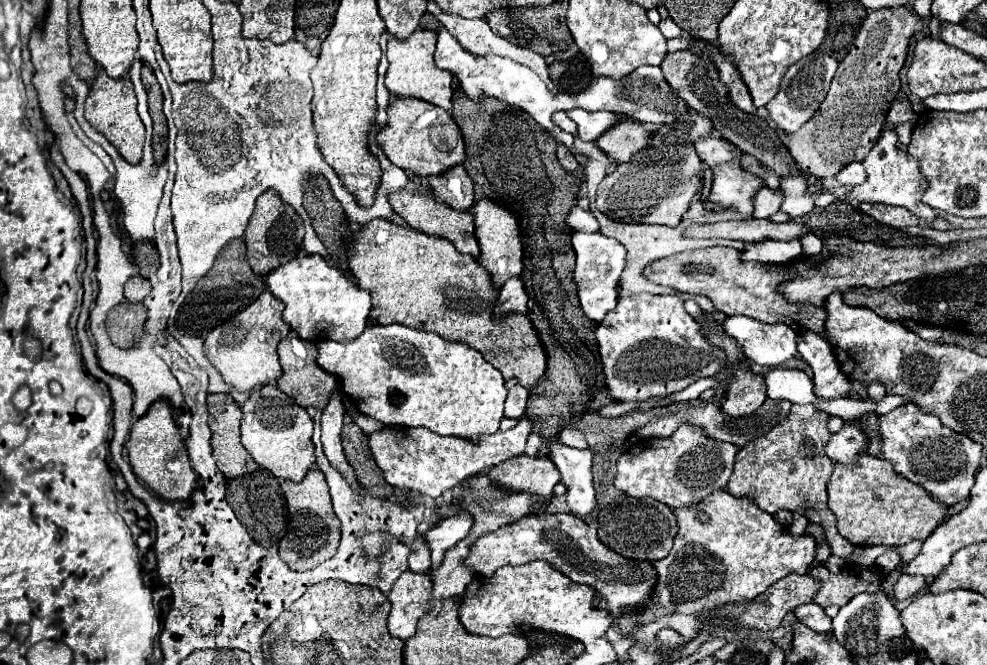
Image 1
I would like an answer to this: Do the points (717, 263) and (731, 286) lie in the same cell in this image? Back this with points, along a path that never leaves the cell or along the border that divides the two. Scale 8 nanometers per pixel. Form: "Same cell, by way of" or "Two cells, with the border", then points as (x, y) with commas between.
Same cell, by way of (727, 273)

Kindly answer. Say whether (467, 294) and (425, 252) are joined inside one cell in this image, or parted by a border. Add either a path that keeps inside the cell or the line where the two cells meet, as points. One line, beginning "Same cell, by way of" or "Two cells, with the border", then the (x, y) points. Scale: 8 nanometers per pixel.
Same cell, by way of (447, 290)

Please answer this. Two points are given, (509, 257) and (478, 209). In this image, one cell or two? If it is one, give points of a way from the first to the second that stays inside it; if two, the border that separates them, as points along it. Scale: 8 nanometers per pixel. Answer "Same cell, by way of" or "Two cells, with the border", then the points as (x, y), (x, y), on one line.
Same cell, by way of (501, 230)

